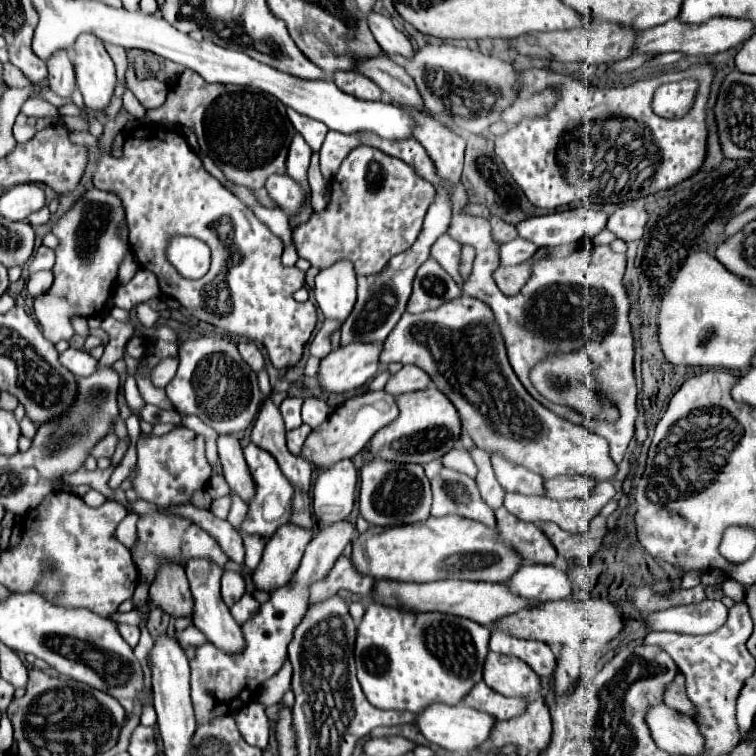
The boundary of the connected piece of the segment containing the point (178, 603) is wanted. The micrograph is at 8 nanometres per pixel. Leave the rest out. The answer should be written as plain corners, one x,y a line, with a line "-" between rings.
165,564
159,572
159,578
149,588
149,598
155,606
159,606
165,614
173,618
189,618
193,594
189,590
189,582
185,578
185,570
177,564

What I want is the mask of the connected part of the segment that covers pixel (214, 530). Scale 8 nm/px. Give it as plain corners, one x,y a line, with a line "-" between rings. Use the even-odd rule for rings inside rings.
193,504
191,506
181,506
181,508
175,508
177,514
183,514
185,518
193,520
195,524
199,524
203,530
207,530
217,542
219,546
223,548
223,552
229,556
229,560
233,562
243,562
243,538
241,534
227,522
227,520
221,520
221,518
215,518
209,510
201,510
201,508
195,508

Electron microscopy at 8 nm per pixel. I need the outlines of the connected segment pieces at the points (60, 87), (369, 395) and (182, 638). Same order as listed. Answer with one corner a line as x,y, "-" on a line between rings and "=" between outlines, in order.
57,50
49,60
47,60
47,68
49,68
49,86
53,92
57,92
59,96
71,96
71,92
75,90
75,70
69,58
67,50
=
379,390
379,392
365,392
361,396
347,398
321,426
311,430
307,436
307,442
303,444
303,456
317,468
327,470
327,466
333,466
335,462
343,458
353,458
357,452
365,448
365,444
373,438
377,430
387,426
387,422
393,422
399,414
395,396
=
190,625
181,632
175,632
175,638
183,648
198,647
207,642
205,635
194,625

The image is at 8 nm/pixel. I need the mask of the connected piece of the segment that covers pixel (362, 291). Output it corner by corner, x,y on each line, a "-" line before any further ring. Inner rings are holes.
441,192
441,194
437,194
435,202
431,204
431,208
425,216
425,222
423,222
423,230
421,230
419,238
415,240
415,244
409,250
405,250
403,254
397,254
395,258
391,258
389,264
379,274
373,274
371,278
357,278
357,282
359,282
357,304
341,328
341,344
343,346
349,342
383,342
389,336
389,332
395,328
401,314
405,312
417,268
429,258
431,244
441,234
447,232
449,222
451,222
451,202

